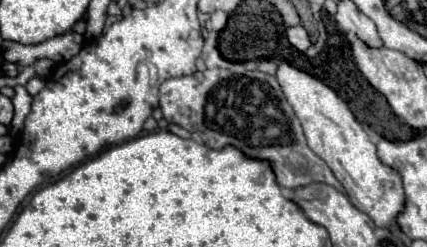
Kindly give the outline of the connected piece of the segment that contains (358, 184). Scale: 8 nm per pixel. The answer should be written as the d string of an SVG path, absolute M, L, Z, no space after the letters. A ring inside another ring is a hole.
M281 62L277 66L275 78L305 130L309 148L321 160L327 162L335 178L343 184L351 204L359 208L361 212L369 214L379 228L395 228L395 216L403 210L403 202L405 202L401 178L393 168L385 166L377 158L373 140L367 136L363 126L355 120L345 100L341 100L327 84L323 84L315 76L301 72L287 62ZM385 184L391 184L391 186L385 188Z

